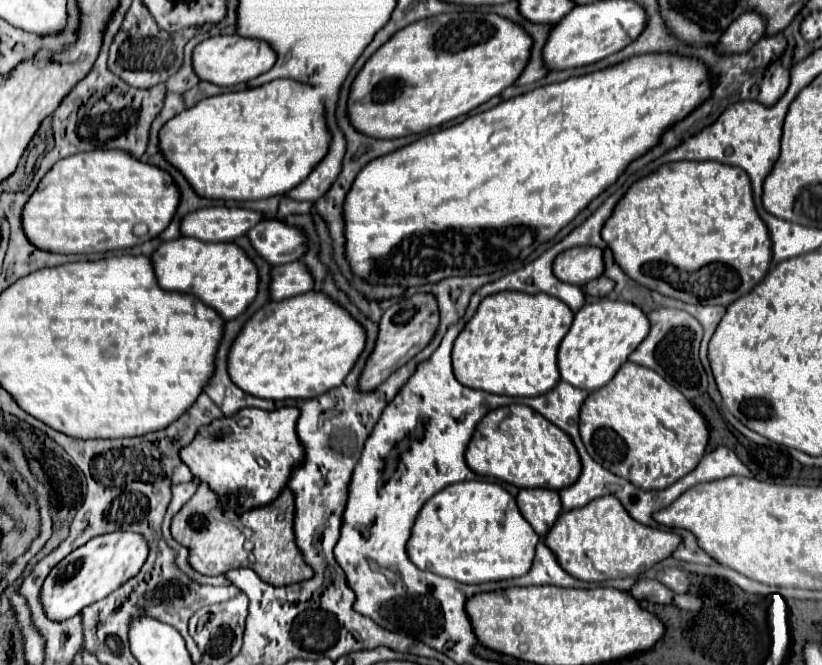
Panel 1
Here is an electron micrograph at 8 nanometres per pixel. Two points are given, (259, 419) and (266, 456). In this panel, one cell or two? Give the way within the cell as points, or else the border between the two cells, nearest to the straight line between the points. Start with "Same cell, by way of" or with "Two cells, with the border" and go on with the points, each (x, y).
Same cell, by way of (253, 435)

